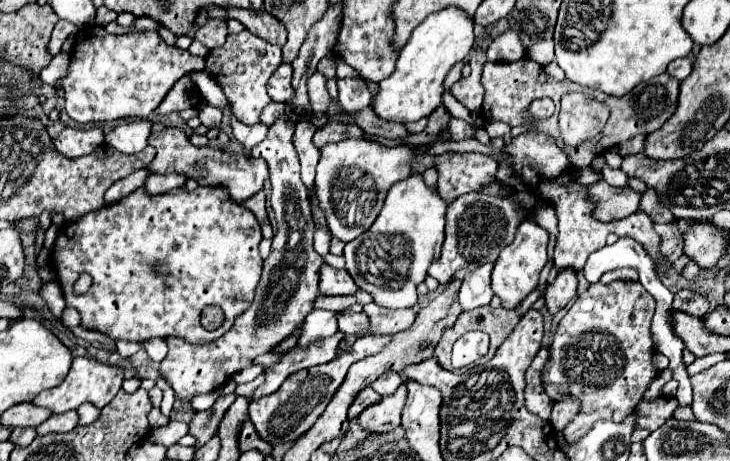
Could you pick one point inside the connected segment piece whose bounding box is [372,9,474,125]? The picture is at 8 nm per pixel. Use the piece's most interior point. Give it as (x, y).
(414, 90)

